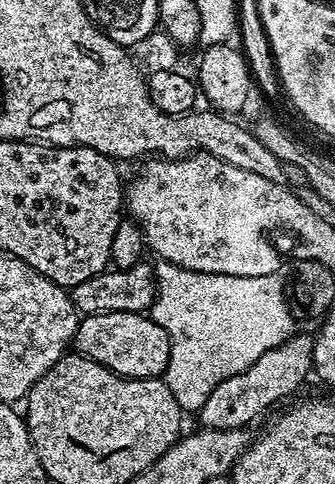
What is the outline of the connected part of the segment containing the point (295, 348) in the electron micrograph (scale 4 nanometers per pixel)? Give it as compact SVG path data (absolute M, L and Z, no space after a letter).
M298 331L289 337L279 346L275 346L263 354L263 358L259 358L259 362L255 362L251 366L247 366L247 370L243 370L243 374L231 374L231 378L223 378L223 382L219 382L219 386L215 386L215 390L211 390L211 394L207 394L207 402L203 402L199 413L200 422L207 428L218 428L219 430L228 430L229 428L245 428L249 426L252 420L257 420L272 404L277 404L280 400L288 398L292 392L297 392L305 384L305 379L310 379L313 371L313 341L312 335Z

